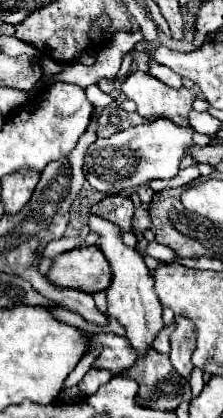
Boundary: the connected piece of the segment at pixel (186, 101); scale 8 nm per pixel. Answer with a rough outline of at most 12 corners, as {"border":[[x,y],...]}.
{"border":[[135,71],[123,93],[141,117],[191,127],[193,89],[173,89]]}

